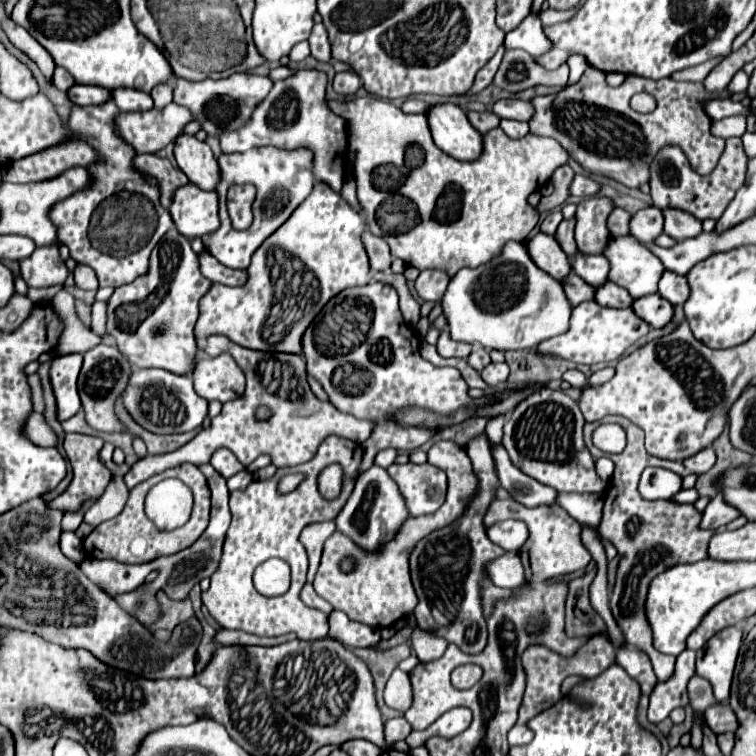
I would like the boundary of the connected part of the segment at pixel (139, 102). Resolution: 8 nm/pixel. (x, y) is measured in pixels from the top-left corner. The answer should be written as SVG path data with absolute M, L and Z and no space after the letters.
M118 87L110 93L110 99L116 103L116 107L120 111L144 111L144 109L150 109L154 103L152 103L152 97L148 93L142 93L142 91L134 91L130 87Z

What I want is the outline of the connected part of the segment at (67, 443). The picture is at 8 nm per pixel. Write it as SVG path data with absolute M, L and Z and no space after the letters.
M66 433L64 437L64 449L66 449L66 457L68 461L72 463L72 471L74 471L74 477L70 481L70 485L66 487L66 491L48 501L48 507L52 509L58 509L62 513L74 513L78 511L88 499L100 499L104 489L108 487L110 479L112 479L112 473L108 467L104 467L100 463L100 449L102 449L104 441L100 437L90 437L90 435L78 435L78 433Z

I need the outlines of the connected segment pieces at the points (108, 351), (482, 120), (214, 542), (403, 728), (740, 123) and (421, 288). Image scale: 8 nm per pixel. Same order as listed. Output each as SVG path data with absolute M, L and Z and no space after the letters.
M98 345L84 353L84 365L78 377L78 393L90 427L98 431L124 431L124 427L114 415L114 401L122 395L128 377L130 377L130 363L124 355L120 355L118 349L112 349L108 345Z
M468 111L468 119L472 123L472 127L476 131L480 131L482 135L494 127L500 125L500 117L494 111L484 111L484 113L476 113L476 111Z
M204 463L204 465L200 465L198 469L200 469L200 471L204 473L204 477L208 479L208 487L210 487L210 491L212 491L212 509L210 509L210 520L206 531L200 535L200 539L198 539L192 547L188 547L188 549L184 549L184 551L180 551L180 553L176 553L176 555L160 557L160 559L154 559L154 561L148 563L148 565L150 565L148 571L158 571L158 575L170 575L170 579L166 579L166 577L162 579L162 591L164 591L166 595L170 595L170 599L174 599L174 601L184 601L186 595L190 593L190 589L192 589L196 583L200 583L200 579L210 577L212 571L216 571L218 559L220 559L220 555L222 555L222 539L224 539L224 535L226 535L226 527L230 525L230 493L229 490L226 489L226 479L224 479L214 467L210 467L210 463Z
M404 717L390 719L390 721L384 725L384 733L386 733L386 743L388 743L388 747L390 747L394 741L406 739L410 731L412 731L412 727L410 727L410 723L408 723Z
M734 115L726 117L722 121L712 123L712 135L730 139L730 137L742 137L746 133L746 117L744 115Z
M426 269L416 279L416 291L424 301L438 301L446 287L448 287L450 275L440 269Z

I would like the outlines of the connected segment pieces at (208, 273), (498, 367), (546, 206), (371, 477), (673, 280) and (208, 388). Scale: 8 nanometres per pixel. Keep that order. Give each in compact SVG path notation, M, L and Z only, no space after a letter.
M202 251L198 255L198 263L200 263L200 273L210 281L218 281L222 285L242 285L246 281L246 271L224 267L208 251Z
M490 363L488 367L484 367L484 371L480 375L490 387L496 387L508 379L508 373L510 373L510 369L506 363Z
M562 165L554 171L552 175L552 185L554 185L554 193L548 195L548 197L542 197L540 205L538 205L538 211L544 213L544 211L552 211L556 207L560 207L564 201L570 199L570 183L574 179L574 171L568 167L568 165Z
M394 449L380 451L376 455L376 459L374 459L374 463L380 465L380 467L370 467L368 471L364 471L356 479L352 495L348 497L346 505L340 509L338 517L334 519L336 529L342 531L344 535L356 539L356 543L360 547L364 547L366 551L374 551L382 543L390 541L396 535L396 529L404 523L404 519L408 519L408 511L406 511L406 505L400 499L398 485L386 473L386 467L390 467L394 463L394 459L396 459L396 451Z
M664 271L658 281L658 293L668 299L672 305L684 305L690 297L690 289L686 283L686 277L674 275L672 271Z
M222 353L218 357L202 355L198 367L192 373L196 393L206 401L232 401L244 393L244 373L232 355Z

